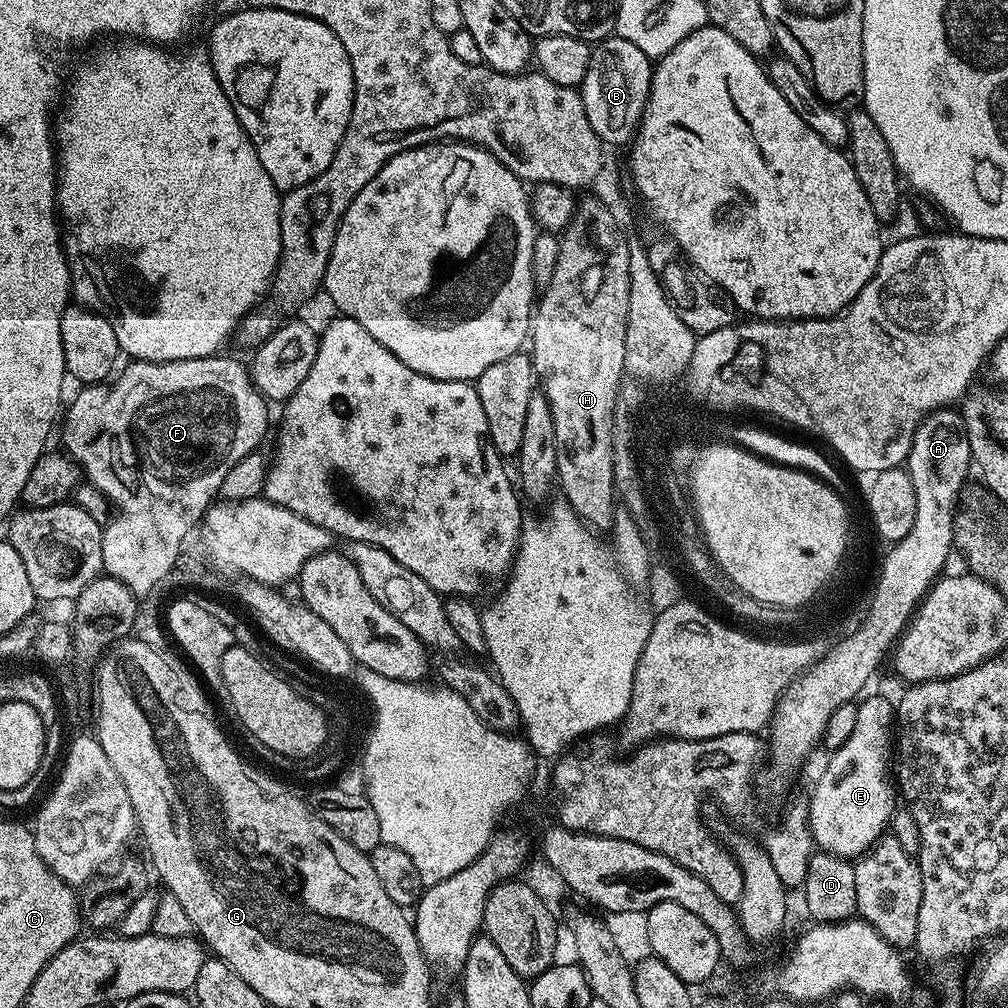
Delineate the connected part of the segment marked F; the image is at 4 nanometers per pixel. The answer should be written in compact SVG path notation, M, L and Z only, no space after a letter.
M224 355L203 356L193 360L171 360L165 364L159 364L153 360L128 362L124 373L120 377L118 377L119 375L115 377L117 380L113 388L108 388L107 383L81 387L79 389L81 392L73 398L69 408L67 405L62 416L62 424L64 420L63 451L80 465L83 475L94 487L108 488L108 492L112 492L112 496L116 496L116 488L112 488L112 484L120 484L120 480L124 480L124 484L132 484L132 492L140 492L140 488L136 488L136 476L144 476L144 484L148 484L148 496L152 496L150 516L155 517L156 528L164 528L164 536L168 536L168 540L176 540L176 536L180 536L180 532L191 533L195 529L195 524L197 527L203 521L204 515L220 496L222 478L226 478L226 474L230 474L232 467L242 458L257 451L261 447L260 443L263 442L264 435L268 432L268 424L264 421L263 412L270 408L269 401L265 400L264 395L253 386L249 369L245 365L243 368L234 357Z

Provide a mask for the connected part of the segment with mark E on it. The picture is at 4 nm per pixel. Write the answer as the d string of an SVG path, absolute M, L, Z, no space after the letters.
M867 696L857 703L854 730L846 742L828 756L828 765L825 766L820 781L813 786L812 796L807 797L808 825L815 847L821 852L845 858L859 858L868 852L885 835L886 829L892 823L892 814L898 807L898 792L890 771L894 760L894 704L884 696Z

